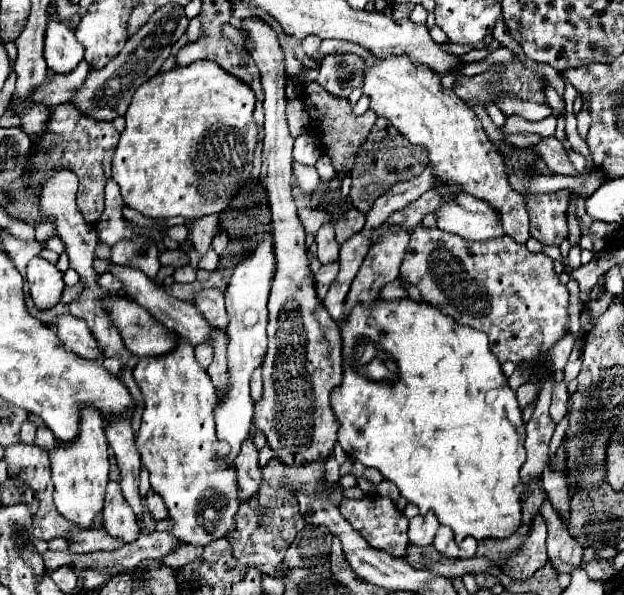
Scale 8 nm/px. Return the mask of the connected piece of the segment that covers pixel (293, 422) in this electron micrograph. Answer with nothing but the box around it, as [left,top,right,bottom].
[243,17,341,465]

